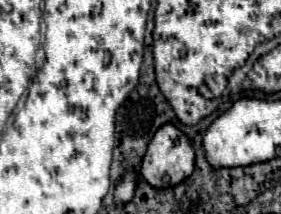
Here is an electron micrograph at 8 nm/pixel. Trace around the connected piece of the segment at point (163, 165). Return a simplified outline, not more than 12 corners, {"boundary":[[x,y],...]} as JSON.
{"boundary":[[164,124],[140,172],[156,188],[192,174],[192,140]]}

